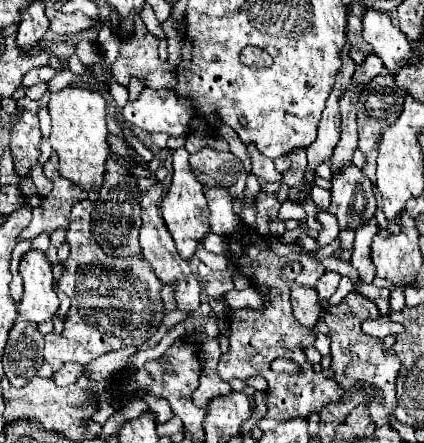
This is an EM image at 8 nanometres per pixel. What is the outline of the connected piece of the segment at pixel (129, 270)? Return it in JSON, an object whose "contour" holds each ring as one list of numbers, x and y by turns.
{"contour":[[82,200,80,204,76,204,72,208,72,216,70,216,70,226,66,230,66,240,70,244,70,256,64,262,64,274,60,278,60,290,66,292,72,298,72,308,68,310,68,318,64,324,64,332,60,336,46,334,46,346,44,346,44,360,52,364,52,368,60,368,60,364,66,362,78,362,78,364,86,364,106,352,112,350,120,350,126,346,140,346,146,340,150,340,158,326,162,324,164,318,164,304,162,304,162,282,158,280,158,276,154,274,152,266,148,264,148,260,144,260,144,256,114,256,114,254,106,254,98,242,92,238,90,232,90,214,94,210,94,202,90,200]]}

